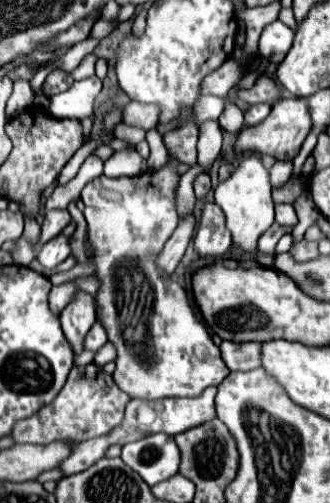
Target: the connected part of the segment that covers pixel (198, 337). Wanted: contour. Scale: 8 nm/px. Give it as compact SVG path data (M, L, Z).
M169 159L159 171L145 171L137 177L105 177L99 175L89 181L81 199L85 203L83 215L87 219L89 241L93 245L91 261L97 267L97 277L101 277L101 297L97 297L97 315L101 317L109 341L117 347L115 361L115 381L121 391L129 397L141 399L165 399L165 397L195 397L211 385L219 385L229 369L221 359L219 347L213 343L201 315L191 305L188 293L179 283L163 279L161 271L155 271L153 257L163 249L165 241L177 227L175 213L175 187L179 175L173 171L177 161Z

